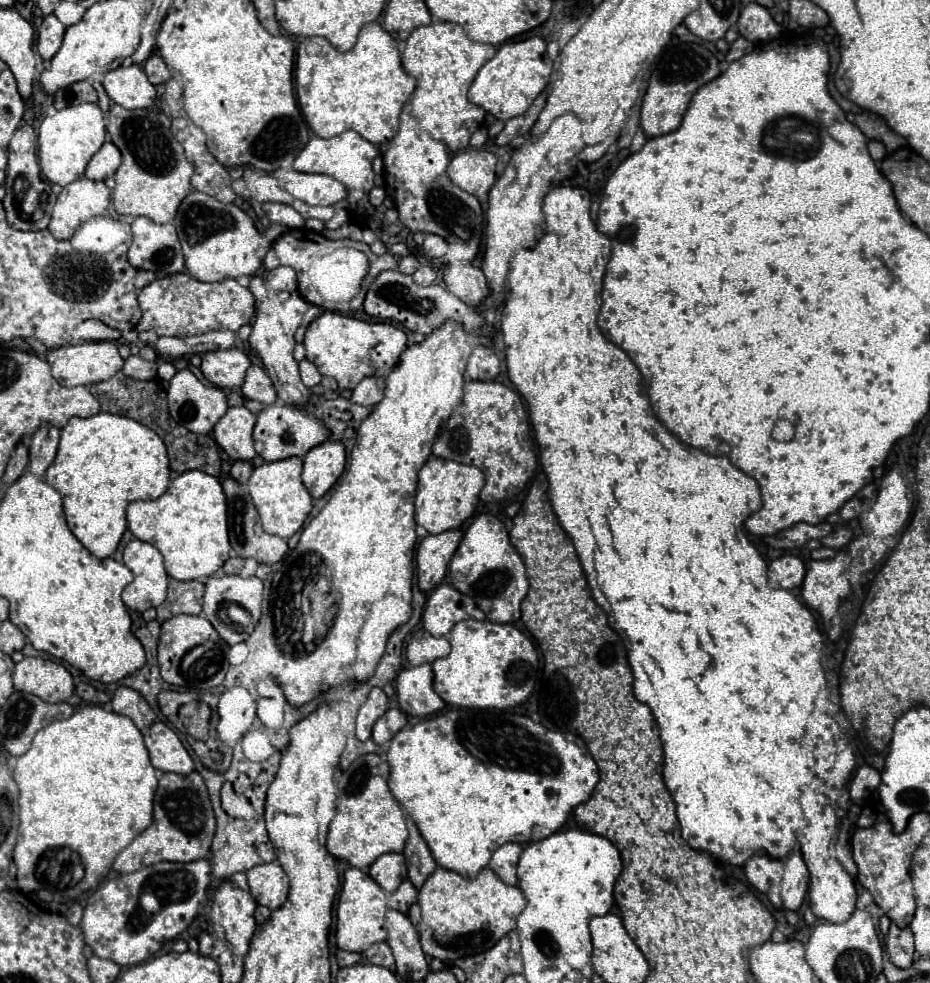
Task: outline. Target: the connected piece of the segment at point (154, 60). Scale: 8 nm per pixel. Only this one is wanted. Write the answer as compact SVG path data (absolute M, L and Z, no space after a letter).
M156 53L144 63L144 71L146 71L146 75L148 75L148 79L150 79L152 85L166 83L166 81L172 77L172 73L170 73L170 69L166 67L164 59L162 59L160 55L156 55Z

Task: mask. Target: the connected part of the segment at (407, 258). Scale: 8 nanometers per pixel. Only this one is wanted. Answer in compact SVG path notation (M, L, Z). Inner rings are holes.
M404 255L404 257L398 259L398 269L400 269L402 273L412 275L418 267L420 267L420 263L418 263L418 259L416 259L414 255Z

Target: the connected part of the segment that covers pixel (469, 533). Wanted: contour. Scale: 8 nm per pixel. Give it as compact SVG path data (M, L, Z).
M478 515L472 519L464 537L450 561L450 583L464 595L472 597L476 605L494 623L516 623L520 619L520 605L528 595L528 575L522 557L510 543L510 535L500 519L494 515Z

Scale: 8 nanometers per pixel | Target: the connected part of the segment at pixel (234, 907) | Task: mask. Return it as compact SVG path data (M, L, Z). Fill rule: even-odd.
M224 879L224 883L214 891L211 902L208 919L212 927L228 941L232 953L246 955L256 929L254 897L230 879Z

